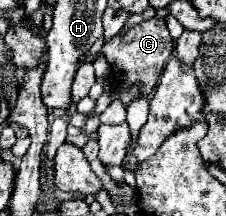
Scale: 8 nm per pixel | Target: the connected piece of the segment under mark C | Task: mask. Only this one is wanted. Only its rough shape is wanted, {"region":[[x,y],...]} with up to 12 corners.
{"region":[[165,20],[113,36],[99,52],[117,64],[117,88],[157,84],[173,54]]}

